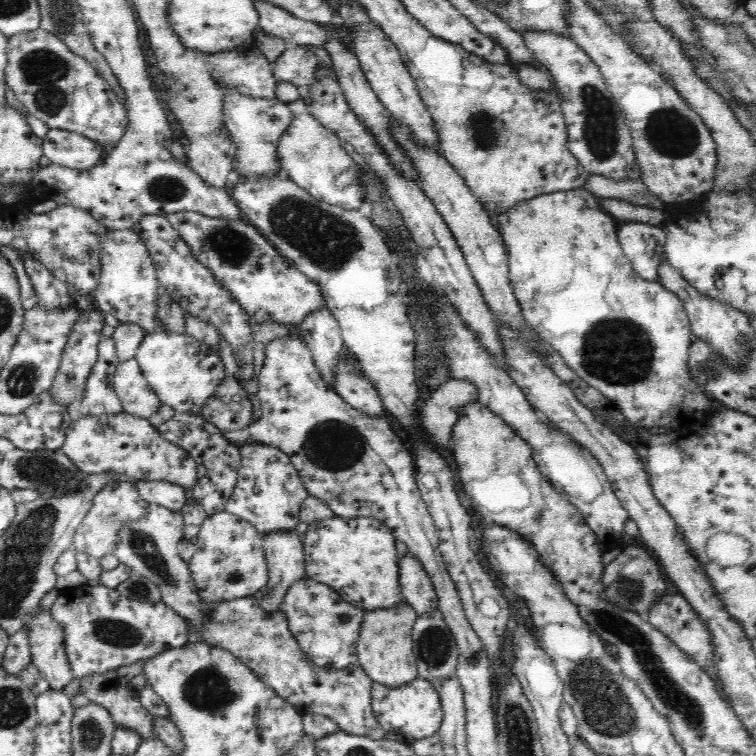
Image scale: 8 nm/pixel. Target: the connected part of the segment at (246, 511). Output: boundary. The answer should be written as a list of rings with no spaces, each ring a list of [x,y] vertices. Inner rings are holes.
[[[256,442],[240,445],[239,451],[241,465],[238,467],[237,483],[233,495],[226,503],[225,511],[252,523],[260,531],[262,538],[265,534],[276,531],[295,530],[300,520],[300,505],[309,494],[290,458],[280,449]]]

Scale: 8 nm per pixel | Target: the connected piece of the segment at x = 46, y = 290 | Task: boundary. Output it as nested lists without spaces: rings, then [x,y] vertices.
[[[25,252],[23,256],[24,266],[31,285],[36,291],[40,308],[57,310],[60,306],[71,306],[68,285],[54,278],[54,275],[36,260],[32,252]]]

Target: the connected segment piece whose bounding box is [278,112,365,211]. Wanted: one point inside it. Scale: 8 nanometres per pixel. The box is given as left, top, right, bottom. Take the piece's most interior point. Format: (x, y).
(310, 155)

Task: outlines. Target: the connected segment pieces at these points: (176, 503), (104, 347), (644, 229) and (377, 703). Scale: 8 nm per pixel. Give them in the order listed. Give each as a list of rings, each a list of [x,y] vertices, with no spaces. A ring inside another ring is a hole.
[[[137,480],[136,488],[146,502],[158,504],[173,511],[180,511],[186,497],[182,487],[166,480]]]
[[[102,336],[98,342],[98,356],[92,367],[79,401],[72,403],[70,414],[78,410],[82,416],[112,416],[123,412],[122,401],[113,387],[113,375],[120,360],[112,337]]]
[[[643,223],[619,224],[618,241],[638,276],[650,282],[659,278],[658,266],[664,258],[666,242],[663,227]]]
[[[416,678],[400,688],[389,688],[384,684],[374,683],[371,691],[372,712],[381,725],[384,739],[398,740],[410,744],[438,734],[444,720],[444,711],[432,682]]]

